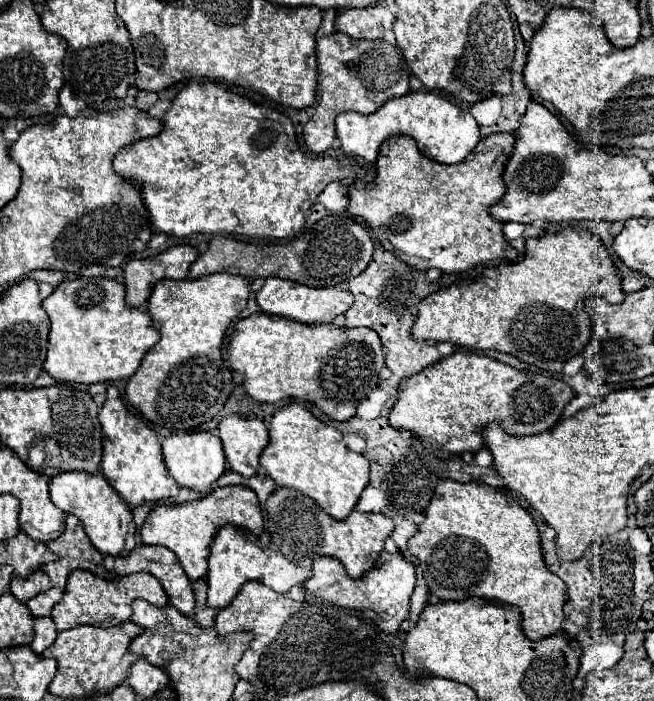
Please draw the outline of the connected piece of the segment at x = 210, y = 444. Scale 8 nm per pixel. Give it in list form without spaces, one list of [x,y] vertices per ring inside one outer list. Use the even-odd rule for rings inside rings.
[[[182,433],[182,435],[170,435],[162,443],[164,449],[164,463],[168,473],[174,477],[174,481],[180,487],[188,487],[192,491],[198,491],[202,495],[208,495],[212,491],[212,483],[226,471],[226,459],[222,451],[220,437],[216,433]]]

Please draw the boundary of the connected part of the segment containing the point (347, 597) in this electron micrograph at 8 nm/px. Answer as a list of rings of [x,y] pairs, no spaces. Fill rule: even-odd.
[[[384,551],[378,559],[378,565],[360,579],[352,579],[340,561],[332,557],[320,557],[312,563],[312,577],[304,583],[304,591],[308,595],[330,601],[338,607],[356,609],[364,613],[368,619],[372,619],[376,625],[380,625],[384,633],[396,633],[402,621],[408,619],[410,595],[414,591],[414,585],[416,585],[414,565],[406,561],[400,553],[390,555]]]

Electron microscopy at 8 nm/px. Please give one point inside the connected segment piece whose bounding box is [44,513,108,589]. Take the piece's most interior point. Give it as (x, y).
(74, 550)

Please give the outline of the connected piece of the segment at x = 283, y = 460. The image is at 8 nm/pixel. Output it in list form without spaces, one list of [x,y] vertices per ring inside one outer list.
[[[296,403],[278,409],[270,419],[268,431],[270,441],[260,453],[260,465],[266,469],[268,477],[278,487],[290,487],[306,493],[330,517],[344,521],[368,485],[368,461],[344,445],[338,429],[318,421],[308,409]]]

